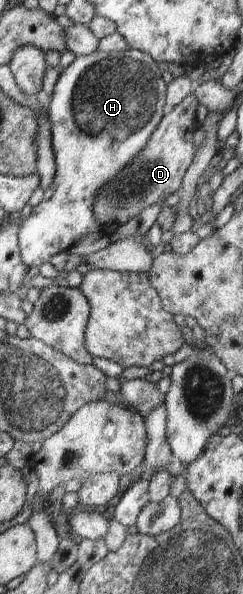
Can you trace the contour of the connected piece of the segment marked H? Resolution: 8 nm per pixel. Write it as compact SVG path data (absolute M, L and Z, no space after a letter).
M131 49L118 53L98 50L92 55L78 56L62 71L48 105L51 147L56 163L54 181L44 191L44 199L36 207L31 207L30 217L19 220L18 246L21 259L28 268L48 263L55 254L69 250L83 235L102 232L94 215L96 197L106 185L116 181L120 171L124 171L138 153L144 151L144 145L148 145L165 115L167 84L162 74L152 57Z

